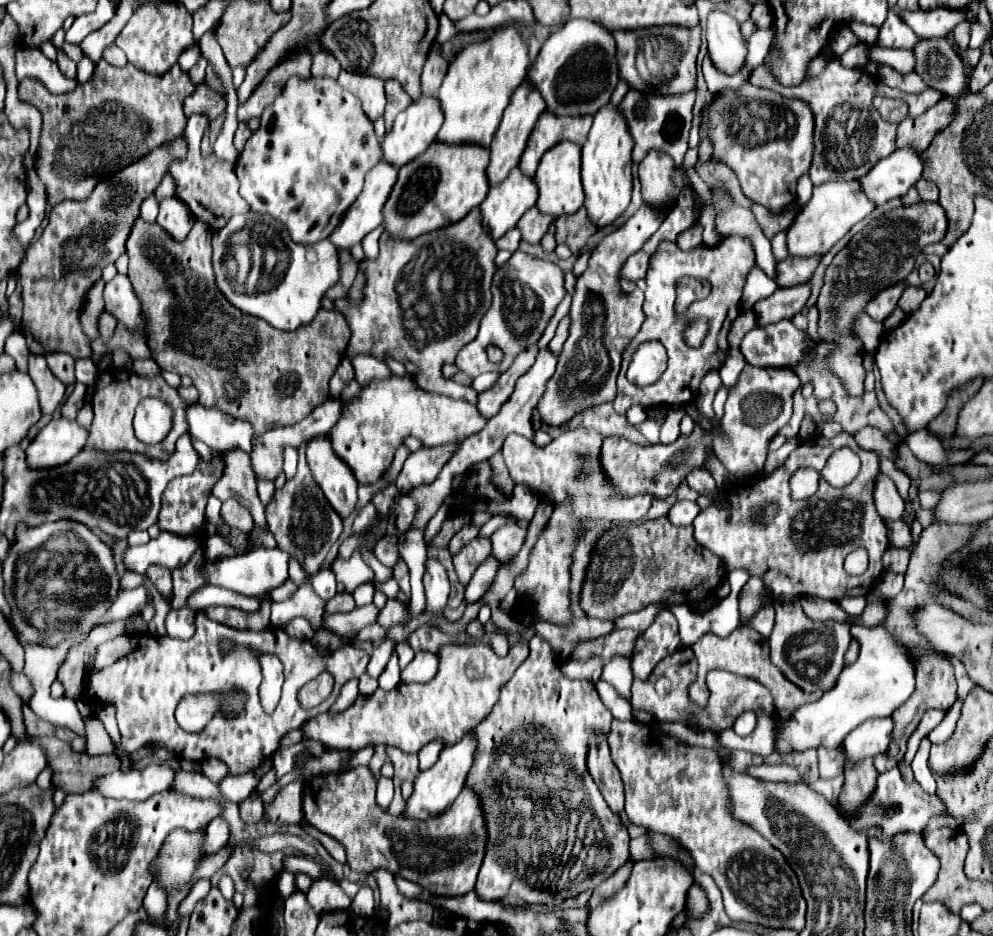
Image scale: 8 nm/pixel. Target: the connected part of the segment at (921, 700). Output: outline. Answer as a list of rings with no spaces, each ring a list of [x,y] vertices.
[[[911,650],[909,652],[911,656],[911,662],[913,662],[913,668],[915,668],[915,678],[917,678],[917,688],[913,692],[913,696],[909,696],[907,702],[903,702],[895,712],[893,712],[893,722],[895,722],[895,728],[893,728],[893,738],[891,738],[891,744],[885,752],[885,756],[893,756],[897,760],[903,758],[905,754],[905,746],[907,746],[907,740],[909,736],[917,730],[923,714],[927,710],[949,710],[953,706],[953,702],[957,700],[957,682],[955,682],[955,672],[953,672],[953,664],[951,660],[947,658],[947,654],[941,654],[941,652],[935,652],[935,650]]]

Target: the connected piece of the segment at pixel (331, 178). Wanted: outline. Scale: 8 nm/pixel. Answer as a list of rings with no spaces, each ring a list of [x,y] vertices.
[[[291,78],[283,94],[263,110],[261,126],[251,134],[243,152],[235,162],[241,182],[241,196],[253,212],[271,214],[281,220],[295,242],[311,244],[329,238],[347,208],[355,202],[363,188],[365,174],[379,162],[379,142],[371,120],[363,114],[359,98],[343,90],[331,78]]]

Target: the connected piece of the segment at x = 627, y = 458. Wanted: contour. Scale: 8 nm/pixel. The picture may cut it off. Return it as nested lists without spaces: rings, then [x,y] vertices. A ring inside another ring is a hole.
[[[711,370],[703,376],[701,386],[699,386],[699,394],[697,394],[697,410],[701,416],[707,418],[709,422],[709,432],[703,430],[703,426],[699,422],[695,422],[695,428],[689,436],[679,436],[673,444],[653,444],[653,446],[639,446],[633,444],[625,438],[617,438],[617,436],[609,436],[603,438],[601,444],[601,454],[599,454],[599,464],[603,470],[603,476],[607,478],[609,486],[615,488],[615,492],[623,498],[633,498],[639,494],[649,492],[651,496],[657,496],[657,492],[667,490],[665,496],[671,496],[679,484],[685,480],[685,476],[689,472],[693,472],[695,468],[705,468],[705,462],[715,456],[713,454],[713,440],[717,436],[723,436],[723,426],[721,422],[715,420],[715,412],[713,412],[713,396],[715,390],[721,386],[721,376],[717,370]]]

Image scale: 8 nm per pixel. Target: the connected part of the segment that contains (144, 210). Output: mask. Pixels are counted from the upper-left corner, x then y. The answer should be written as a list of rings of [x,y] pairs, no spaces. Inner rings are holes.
[[[151,194],[149,198],[145,198],[143,200],[143,204],[141,204],[141,216],[145,218],[145,220],[149,220],[149,222],[153,222],[155,218],[157,218],[157,198],[155,198],[155,194]]]

